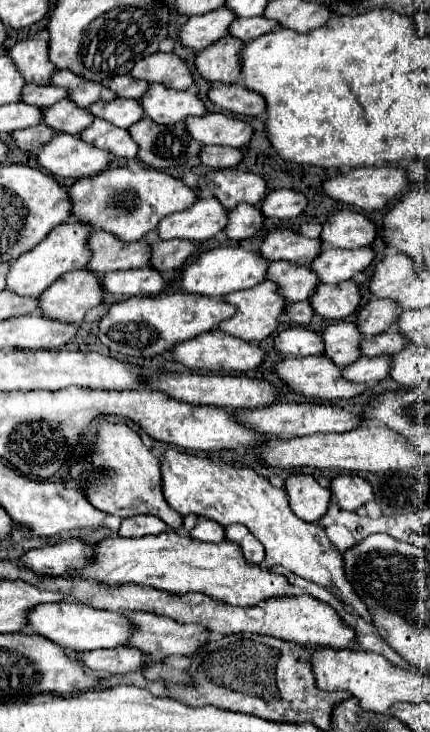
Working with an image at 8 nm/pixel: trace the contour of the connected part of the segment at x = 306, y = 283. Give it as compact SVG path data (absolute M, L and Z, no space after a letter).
M285 261L269 263L267 275L269 281L277 283L279 293L285 301L305 301L311 297L313 289L319 285L315 273L309 267L297 267Z

